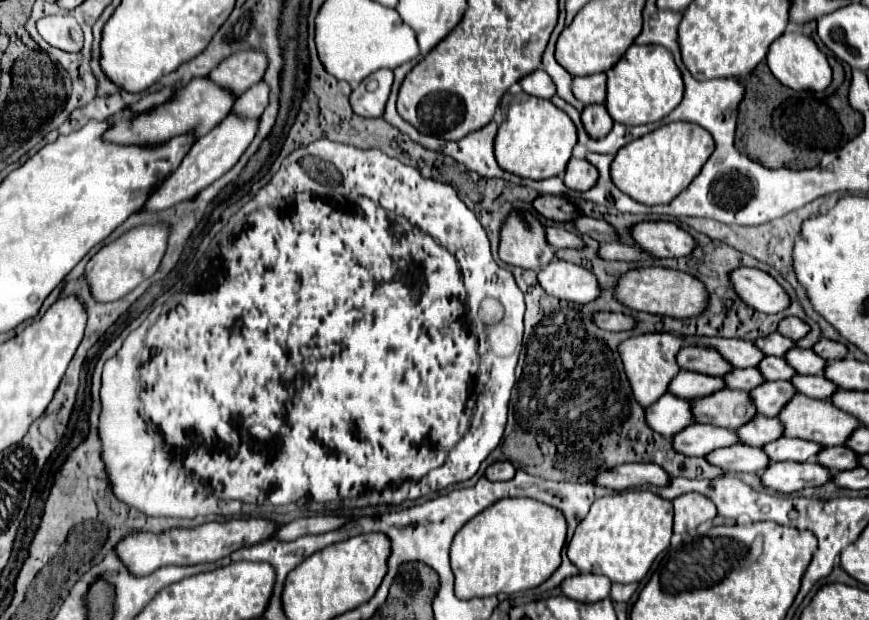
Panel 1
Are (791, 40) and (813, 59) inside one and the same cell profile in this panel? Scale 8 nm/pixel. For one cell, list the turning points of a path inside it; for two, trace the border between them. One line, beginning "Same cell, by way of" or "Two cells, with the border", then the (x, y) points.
Same cell, by way of (799, 51)

